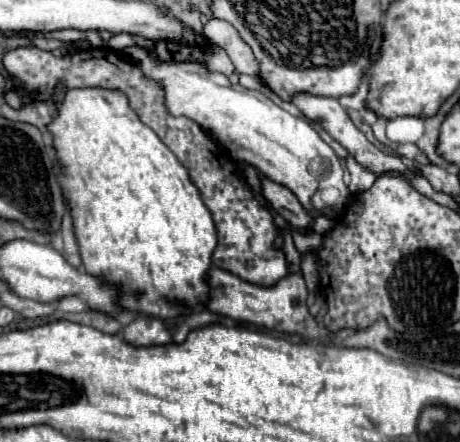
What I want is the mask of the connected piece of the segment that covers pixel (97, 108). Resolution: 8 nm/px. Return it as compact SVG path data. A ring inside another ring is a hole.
M73 88L73 90L67 90L61 106L57 108L57 114L47 124L47 130L53 136L53 148L57 152L55 172L57 172L57 180L61 184L63 196L65 196L69 208L71 208L73 230L75 230L75 238L77 238L77 244L79 244L79 254L81 254L81 260L83 260L83 268L91 274L103 276L107 282L119 284L123 288L123 308L133 310L133 312L143 312L143 314L149 314L149 316L159 316L163 320L173 320L177 314L183 312L183 308L175 304L177 300L187 302L187 306L191 306L191 308L201 306L207 298L207 280L205 278L207 278L207 270L211 266L211 254L217 246L215 224L211 220L211 214L209 214L207 206L201 200L201 194L199 194L197 186L191 182L187 168L159 140L159 136L139 120L135 110L131 110L127 96L119 90L107 90L107 88ZM131 292L143 292L143 296L139 296L139 300L135 300L135 296L131 296Z

